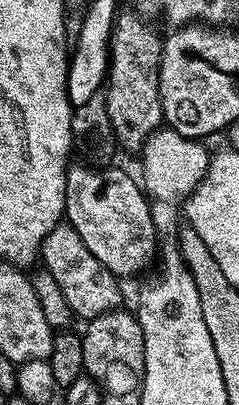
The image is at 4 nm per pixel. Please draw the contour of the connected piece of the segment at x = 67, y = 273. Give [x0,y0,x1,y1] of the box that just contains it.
[39,222,123,321]

